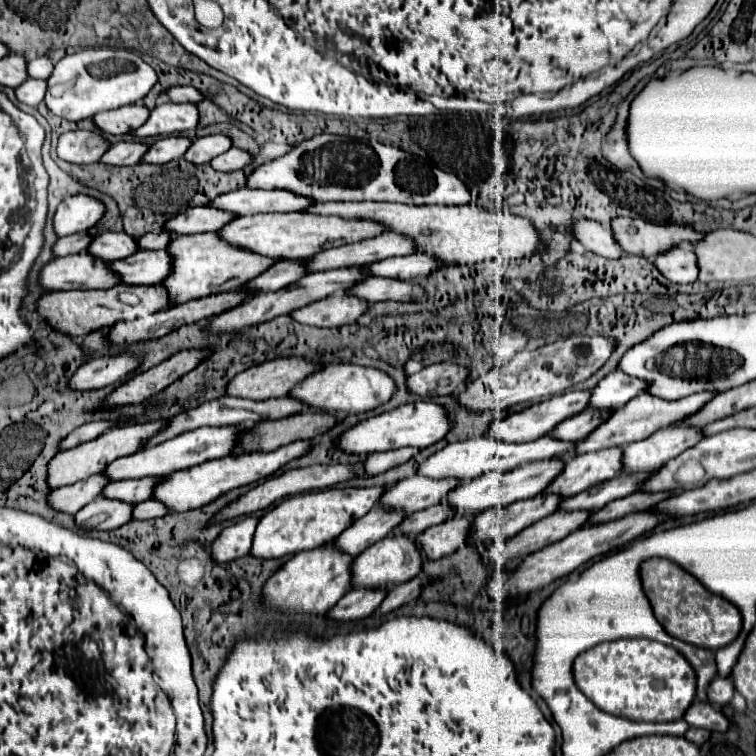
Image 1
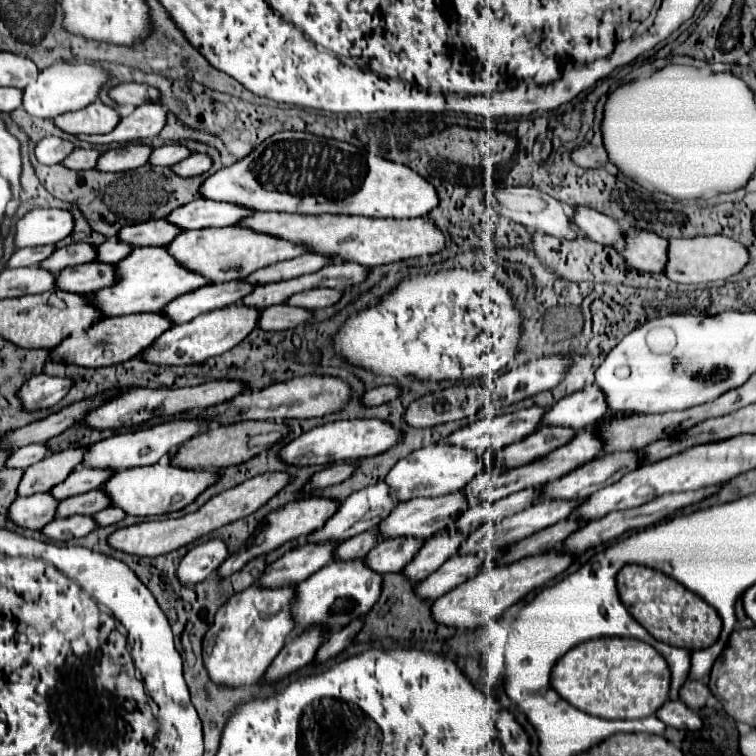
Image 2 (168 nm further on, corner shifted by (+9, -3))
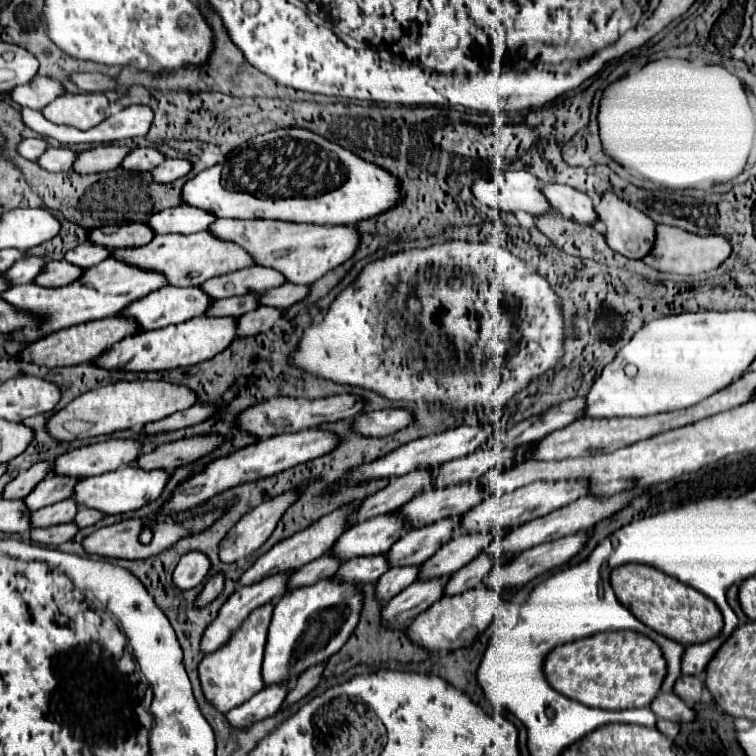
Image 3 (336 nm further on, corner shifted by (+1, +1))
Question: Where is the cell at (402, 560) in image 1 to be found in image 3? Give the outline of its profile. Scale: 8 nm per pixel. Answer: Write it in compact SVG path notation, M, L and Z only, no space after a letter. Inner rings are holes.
M323 578L317 584L299 586L281 596L275 602L271 634L267 636L263 680L279 682L281 678L285 678L293 688L293 682L297 680L297 674L301 674L301 670L307 670L309 666L313 666L313 662L323 662L341 650L341 646L357 628L361 610L363 590L359 586L353 586L351 582L337 582L337 578Z

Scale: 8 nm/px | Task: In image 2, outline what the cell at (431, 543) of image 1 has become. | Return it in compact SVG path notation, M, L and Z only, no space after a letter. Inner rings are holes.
M391 538L391 540L381 540L369 554L363 558L363 562L369 566L369 570L377 574L387 574L387 572L399 572L409 564L409 560L417 554L421 548L421 540L417 538Z

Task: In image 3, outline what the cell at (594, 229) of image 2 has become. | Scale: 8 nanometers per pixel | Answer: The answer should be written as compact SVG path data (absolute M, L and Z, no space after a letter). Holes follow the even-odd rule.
M543 184L543 190L549 198L549 204L555 210L559 210L559 214L563 214L565 218L587 224L587 226L599 220L593 200L587 194L577 192L575 188L569 188L563 184Z

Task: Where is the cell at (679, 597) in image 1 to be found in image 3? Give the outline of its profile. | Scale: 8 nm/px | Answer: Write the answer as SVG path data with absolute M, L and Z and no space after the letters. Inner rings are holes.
M623 564L611 572L611 586L617 600L625 604L639 622L679 644L691 646L707 642L723 630L723 616L713 600L653 566Z

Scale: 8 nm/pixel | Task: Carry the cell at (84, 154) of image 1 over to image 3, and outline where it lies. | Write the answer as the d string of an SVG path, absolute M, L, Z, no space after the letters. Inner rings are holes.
M25 138L21 144L19 144L19 154L29 158L29 160L39 160L41 154L49 148L49 144L41 138Z

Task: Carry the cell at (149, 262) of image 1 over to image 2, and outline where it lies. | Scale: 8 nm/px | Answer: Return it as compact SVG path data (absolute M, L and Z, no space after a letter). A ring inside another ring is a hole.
M89 262L81 266L71 266L69 270L61 270L57 274L57 290L75 292L75 294L89 294L97 292L105 286L111 286L117 280L113 264Z

